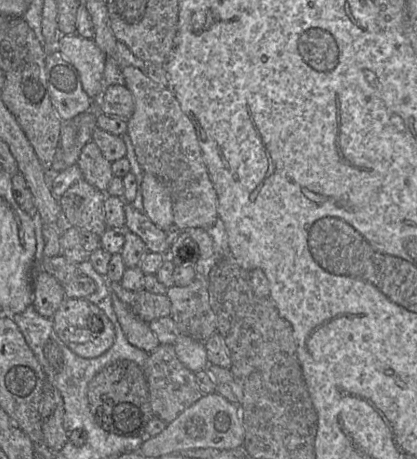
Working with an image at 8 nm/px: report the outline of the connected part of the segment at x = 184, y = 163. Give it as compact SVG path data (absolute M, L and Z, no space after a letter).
M124 66L121 72L134 99L134 112L127 120L127 134L141 170L151 173L169 188L173 224L182 231L195 227L206 230L218 228L217 193L202 157L193 123L167 87L155 83L134 66Z

